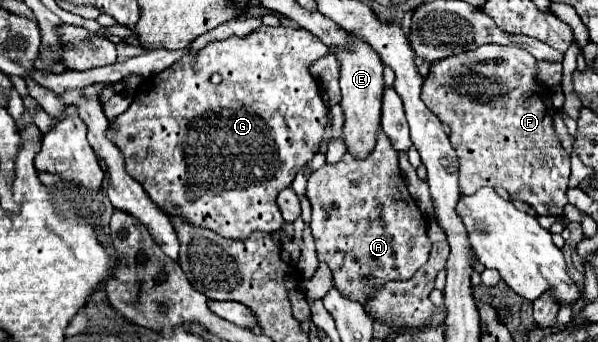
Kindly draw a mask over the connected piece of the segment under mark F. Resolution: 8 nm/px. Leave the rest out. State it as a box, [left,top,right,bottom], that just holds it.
[421,44,569,226]

